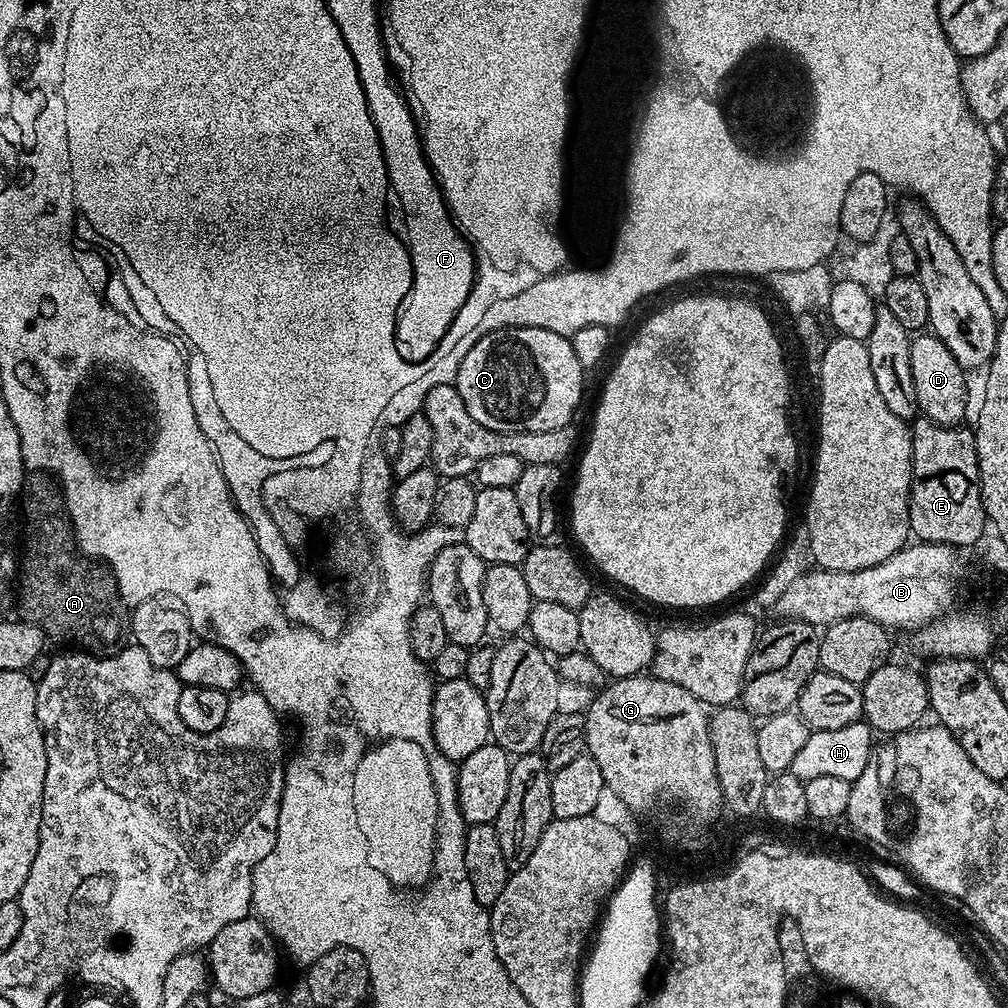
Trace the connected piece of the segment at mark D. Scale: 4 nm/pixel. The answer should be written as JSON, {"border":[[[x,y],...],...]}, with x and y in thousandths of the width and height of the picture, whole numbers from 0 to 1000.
{"border":[[[918,331],[905,337],[902,359],[910,406],[929,421],[951,422],[960,409],[960,377],[957,365],[950,363],[950,355],[930,333]]]}

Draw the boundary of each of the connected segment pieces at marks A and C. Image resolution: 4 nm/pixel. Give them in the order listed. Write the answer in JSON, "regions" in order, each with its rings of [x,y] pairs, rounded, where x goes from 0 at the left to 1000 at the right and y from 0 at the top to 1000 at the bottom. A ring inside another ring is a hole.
{"regions":[[[[29,467],[25,471],[24,481],[20,483],[18,504],[21,509],[24,507],[28,515],[28,545],[25,548],[23,545],[18,556],[19,610],[28,618],[39,621],[49,636],[61,635],[63,641],[88,649],[107,649],[122,640],[123,629],[125,633],[125,600],[115,584],[115,575],[110,566],[102,559],[80,548],[59,479],[49,469]]],[[[495,325],[489,329],[481,329],[478,335],[474,335],[474,339],[470,339],[470,343],[466,343],[466,351],[458,355],[458,363],[452,372],[451,382],[454,391],[458,391],[458,399],[466,415],[470,415],[470,419],[491,429],[537,429],[538,427],[562,425],[568,420],[567,412],[570,411],[571,404],[574,403],[575,396],[579,393],[579,373],[581,373],[581,367],[575,362],[573,355],[569,355],[569,343],[564,334],[550,331],[550,327],[538,327],[537,325]]]]}

